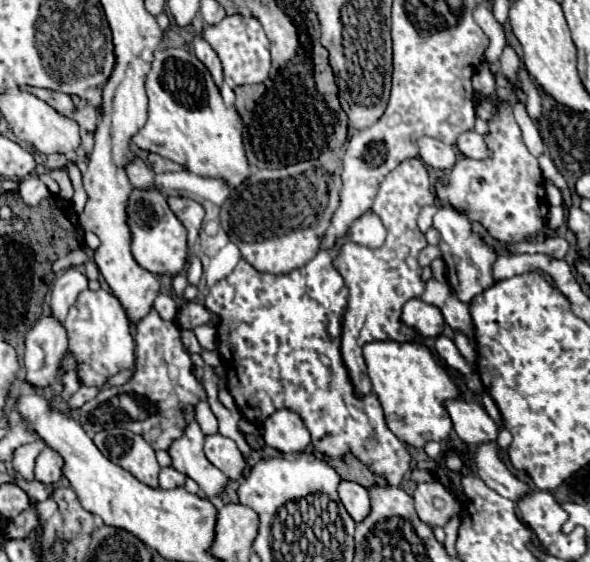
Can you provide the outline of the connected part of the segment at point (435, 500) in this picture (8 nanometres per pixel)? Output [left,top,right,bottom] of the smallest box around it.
[413,482,459,526]

